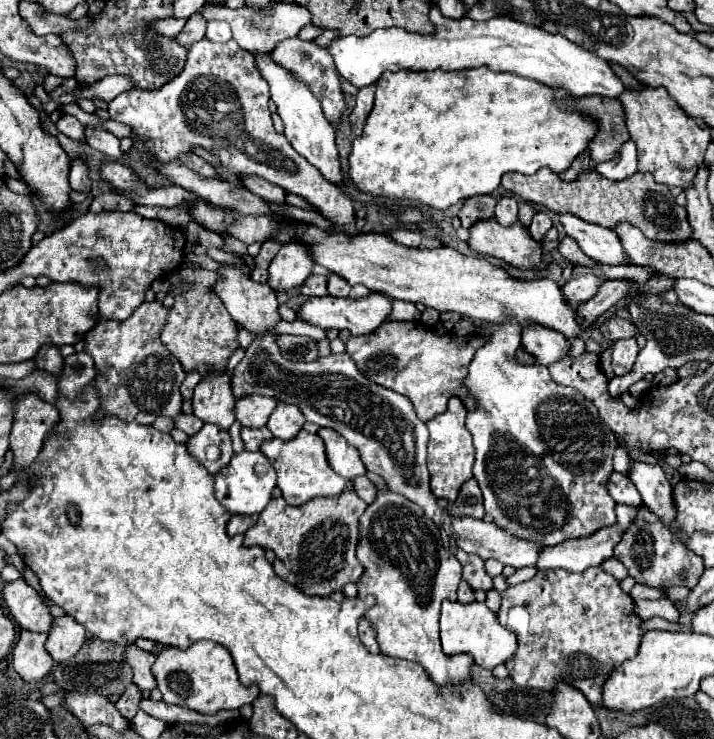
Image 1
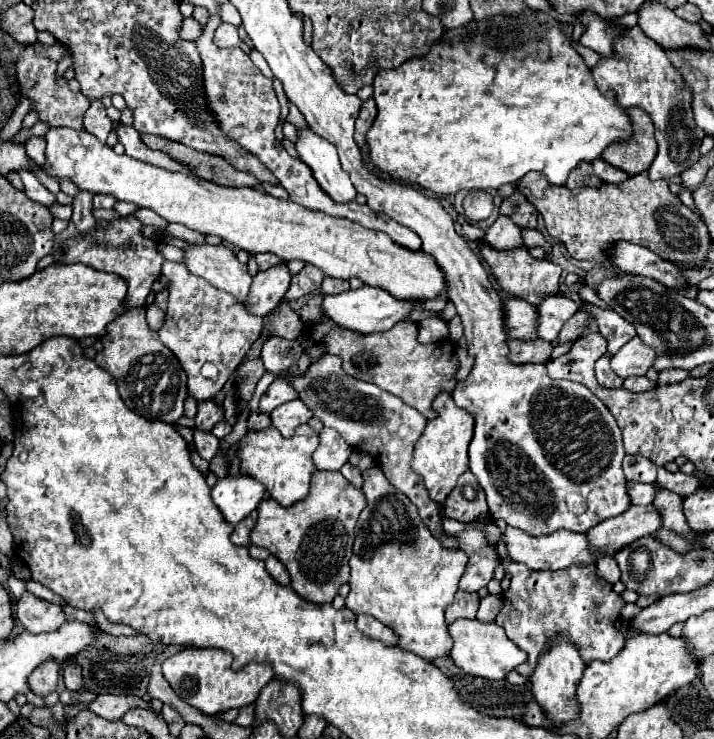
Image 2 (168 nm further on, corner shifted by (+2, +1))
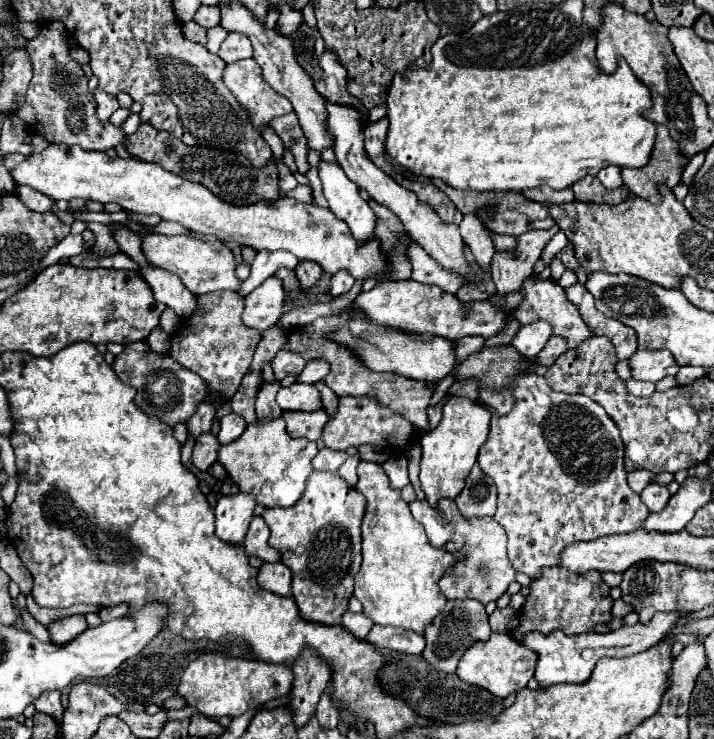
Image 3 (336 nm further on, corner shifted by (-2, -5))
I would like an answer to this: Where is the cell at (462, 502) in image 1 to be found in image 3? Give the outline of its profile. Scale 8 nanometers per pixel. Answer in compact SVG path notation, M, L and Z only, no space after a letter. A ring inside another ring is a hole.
M474 465L470 475L466 477L466 487L456 497L456 505L462 517L468 517L468 519L496 513L496 487L480 471L478 465Z

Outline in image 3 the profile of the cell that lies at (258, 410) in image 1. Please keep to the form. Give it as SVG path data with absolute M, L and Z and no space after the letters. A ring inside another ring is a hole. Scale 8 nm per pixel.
M294 383L290 387L282 387L276 395L276 403L282 411L316 411L322 409L320 393L316 387L306 383Z

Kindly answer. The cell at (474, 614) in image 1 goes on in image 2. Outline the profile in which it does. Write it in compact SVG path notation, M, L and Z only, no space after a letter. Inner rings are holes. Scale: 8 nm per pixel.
M458 619L450 625L448 631L450 631L450 637L454 641L450 657L468 675L484 677L490 681L502 681L502 679L506 679L506 675L510 671L514 671L528 657L518 645L514 645L506 637L504 629L496 623L480 623L476 619Z

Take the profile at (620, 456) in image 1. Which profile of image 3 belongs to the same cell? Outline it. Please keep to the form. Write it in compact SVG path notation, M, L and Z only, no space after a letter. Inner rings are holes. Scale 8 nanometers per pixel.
M634 469L634 471L630 471L628 473L628 485L630 485L630 489L634 491L634 493L640 494L640 491L646 487L646 485L650 485L652 481L654 481L654 473L652 471L648 471L648 469Z

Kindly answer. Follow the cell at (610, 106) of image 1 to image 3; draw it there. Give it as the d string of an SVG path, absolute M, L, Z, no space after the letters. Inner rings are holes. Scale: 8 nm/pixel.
M658 125L656 143L654 143L650 161L640 169L622 167L622 179L624 179L624 185L636 197L642 197L648 201L660 201L656 185L666 183L670 189L678 185L684 165L686 163L680 163L680 155L676 155L676 141L670 139L668 129L664 125ZM670 175L672 175L672 181L668 181Z

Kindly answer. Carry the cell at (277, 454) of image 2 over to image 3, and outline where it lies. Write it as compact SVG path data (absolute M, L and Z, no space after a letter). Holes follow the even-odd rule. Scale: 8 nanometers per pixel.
M274 419L272 423L248 425L236 443L222 445L218 451L218 461L228 471L228 477L240 487L242 493L252 493L264 507L292 507L304 493L306 481L314 471L312 459L318 453L314 441L306 437L292 439L284 431L284 421Z

